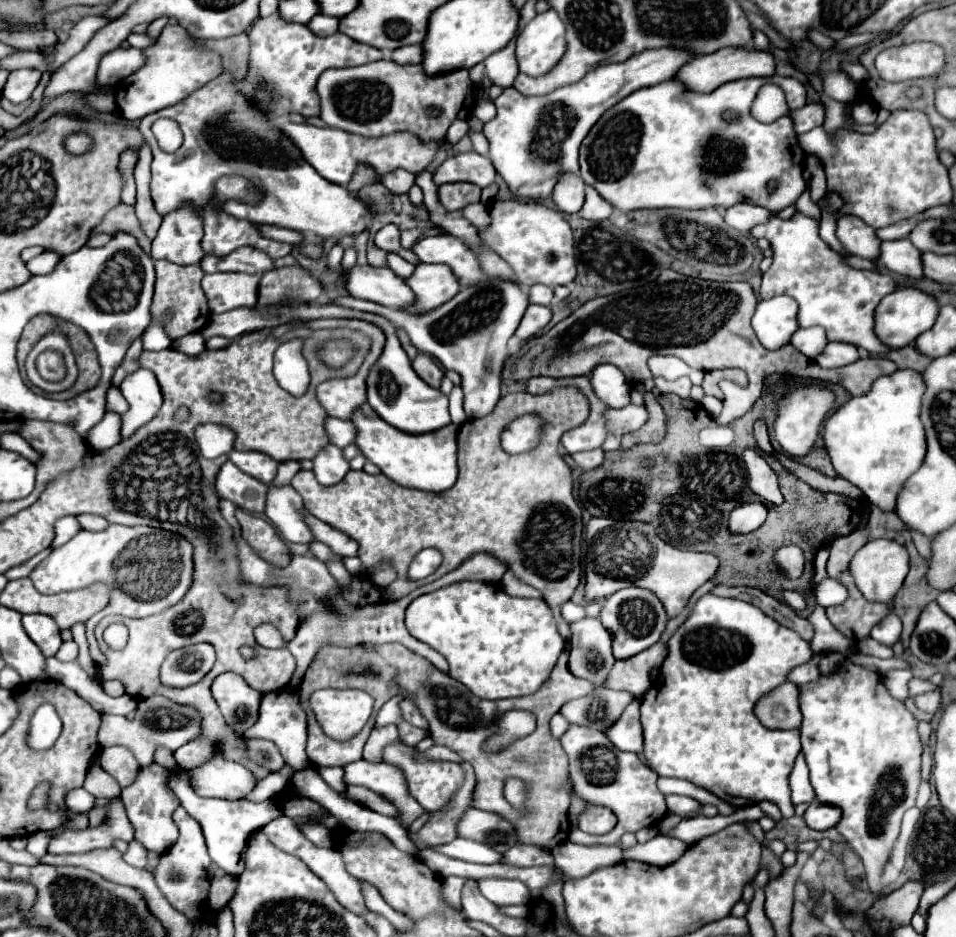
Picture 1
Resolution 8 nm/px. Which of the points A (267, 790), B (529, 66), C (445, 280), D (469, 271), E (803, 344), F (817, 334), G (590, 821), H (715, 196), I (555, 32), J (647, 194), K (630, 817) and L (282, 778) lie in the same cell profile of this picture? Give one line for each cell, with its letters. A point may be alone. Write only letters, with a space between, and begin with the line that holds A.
A L
B I
C
D
E F
G
H J
K

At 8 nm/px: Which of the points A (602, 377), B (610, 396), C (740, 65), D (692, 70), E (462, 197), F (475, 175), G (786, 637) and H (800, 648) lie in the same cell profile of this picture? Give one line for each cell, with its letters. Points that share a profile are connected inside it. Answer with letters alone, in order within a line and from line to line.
A B
C D
E
F
G H

